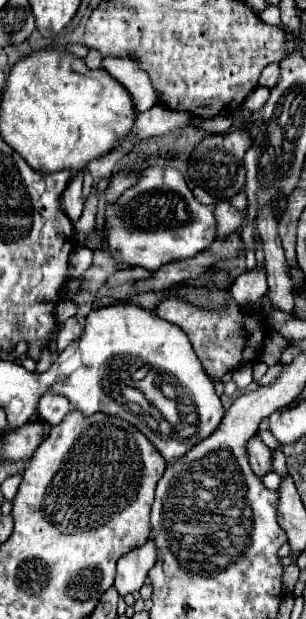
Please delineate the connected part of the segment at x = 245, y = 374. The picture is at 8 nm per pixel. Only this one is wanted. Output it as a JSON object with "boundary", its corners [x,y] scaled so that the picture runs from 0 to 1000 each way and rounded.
{"boundary":[[[817,586],[810,590],[791,590],[791,593],[765,596],[758,606],[765,606],[765,616],[771,616],[778,627],[804,627],[827,616],[824,590]]]}

